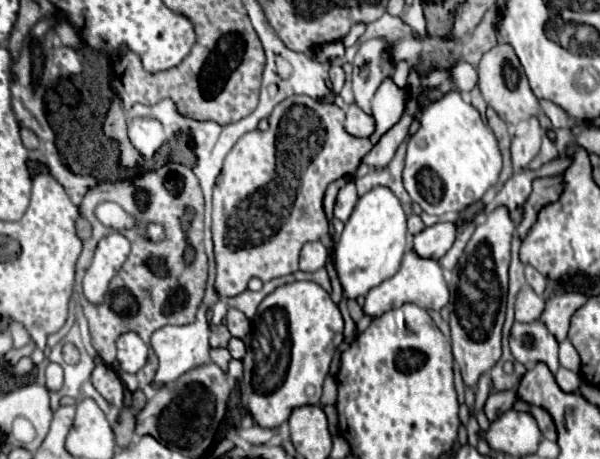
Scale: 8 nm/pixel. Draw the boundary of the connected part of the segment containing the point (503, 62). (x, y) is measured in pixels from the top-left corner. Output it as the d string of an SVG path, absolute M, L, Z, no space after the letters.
M497 42L489 52L481 56L481 62L477 66L477 86L485 98L485 102L499 114L499 118L507 124L517 124L521 120L529 120L531 116L537 116L541 112L541 104L535 98L535 94L529 88L527 76L523 72L523 66L519 64L519 58L511 46L505 42Z

